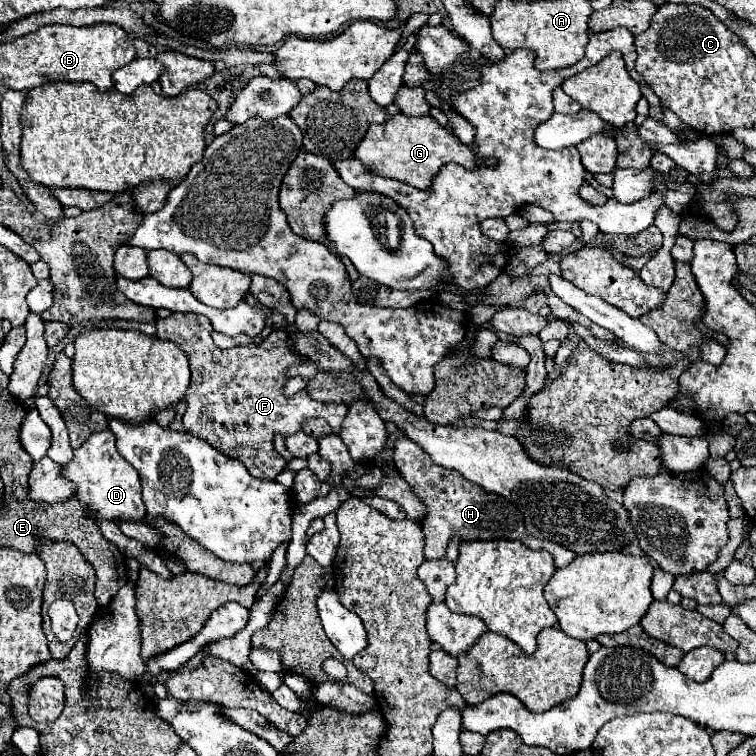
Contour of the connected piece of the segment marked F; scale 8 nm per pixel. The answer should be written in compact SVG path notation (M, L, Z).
M171 313L167 319L157 319L157 337L177 343L191 367L191 387L185 401L187 411L183 415L185 431L201 437L219 453L239 459L253 477L275 479L285 469L285 459L275 453L275 435L293 435L301 431L307 419L323 417L337 433L347 415L345 403L321 403L309 397L307 389L297 391L293 397L285 397L283 389L289 377L285 371L291 365L309 363L307 357L293 353L289 347L293 337L287 329L271 331L263 343L219 349L211 339L211 323L205 315L197 313Z

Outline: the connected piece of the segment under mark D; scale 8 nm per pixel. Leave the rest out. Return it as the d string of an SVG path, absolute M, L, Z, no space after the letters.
M109 429L93 433L81 447L73 451L73 459L61 467L61 475L75 485L75 499L81 503L85 517L95 521L139 521L145 517L141 501L139 473L123 461L115 449L115 437Z

